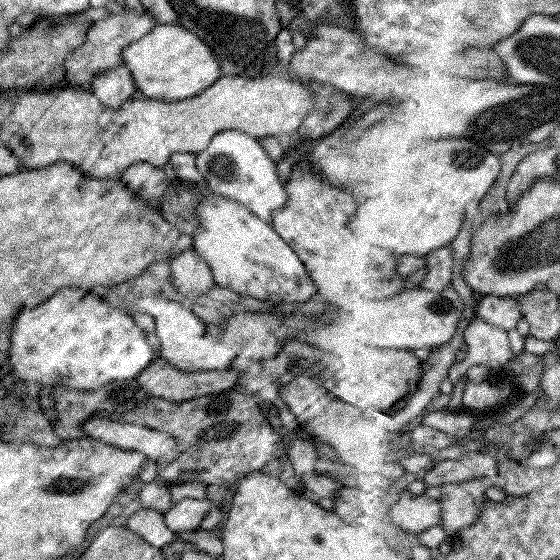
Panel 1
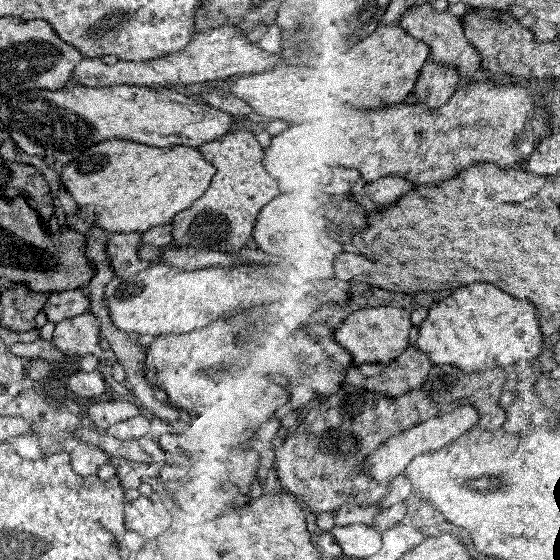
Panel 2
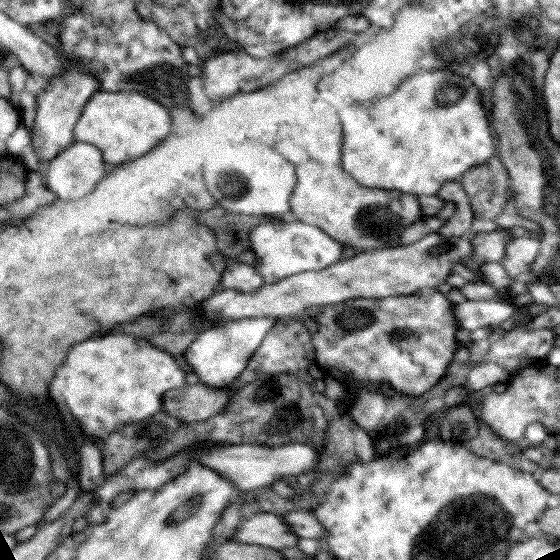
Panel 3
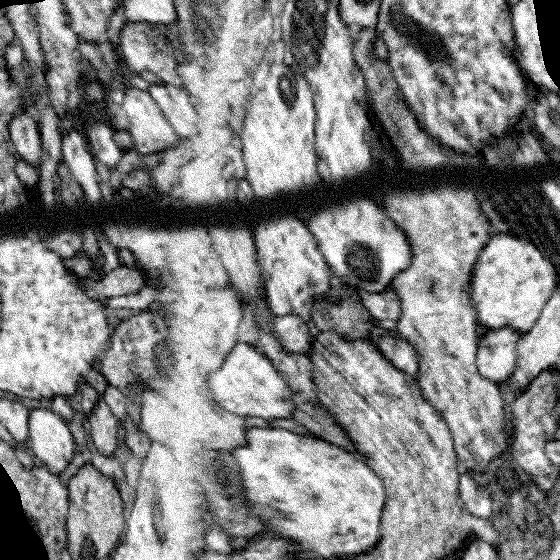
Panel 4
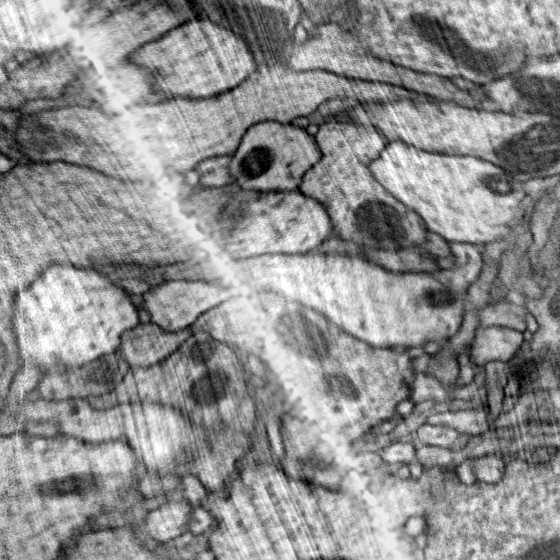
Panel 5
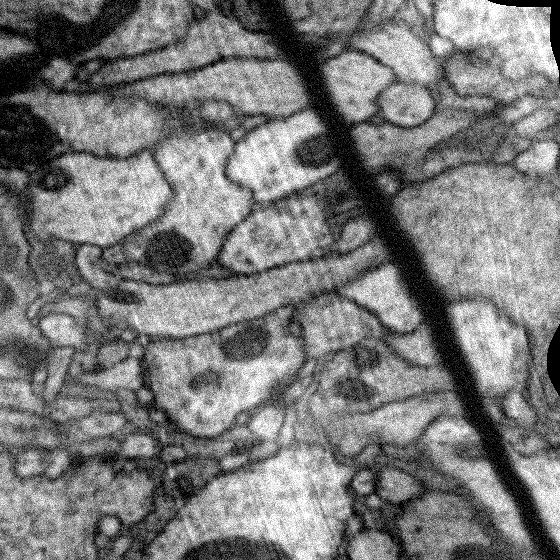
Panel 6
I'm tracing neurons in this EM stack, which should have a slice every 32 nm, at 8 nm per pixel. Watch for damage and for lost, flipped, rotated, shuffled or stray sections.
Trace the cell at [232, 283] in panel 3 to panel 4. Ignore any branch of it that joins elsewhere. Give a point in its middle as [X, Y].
[294, 337]

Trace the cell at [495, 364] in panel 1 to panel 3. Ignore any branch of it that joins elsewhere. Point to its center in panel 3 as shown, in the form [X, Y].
[521, 254]

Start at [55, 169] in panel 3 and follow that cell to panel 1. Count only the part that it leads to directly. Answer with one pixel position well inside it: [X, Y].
[114, 91]

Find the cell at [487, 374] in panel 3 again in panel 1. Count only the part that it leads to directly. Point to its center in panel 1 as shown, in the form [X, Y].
[416, 463]

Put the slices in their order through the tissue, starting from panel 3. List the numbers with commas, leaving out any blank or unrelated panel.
3, 6, 5, 4, 2, 1

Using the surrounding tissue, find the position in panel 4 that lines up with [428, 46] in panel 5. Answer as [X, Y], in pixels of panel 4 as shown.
[424, 66]

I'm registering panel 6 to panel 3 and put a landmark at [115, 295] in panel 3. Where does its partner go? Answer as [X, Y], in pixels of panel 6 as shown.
[429, 254]

